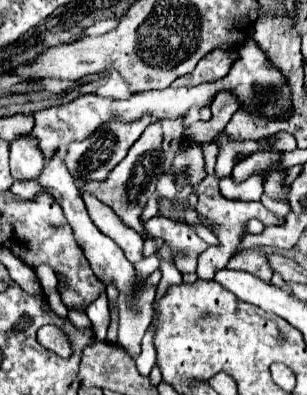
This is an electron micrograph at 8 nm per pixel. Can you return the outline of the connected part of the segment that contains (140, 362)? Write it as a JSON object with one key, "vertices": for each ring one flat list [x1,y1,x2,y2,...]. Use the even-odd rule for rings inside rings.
{"vertices":[[152,322,142,339,141,353,135,361,136,368,142,376,149,376,156,362,156,349,153,342,155,332,156,326]]}

